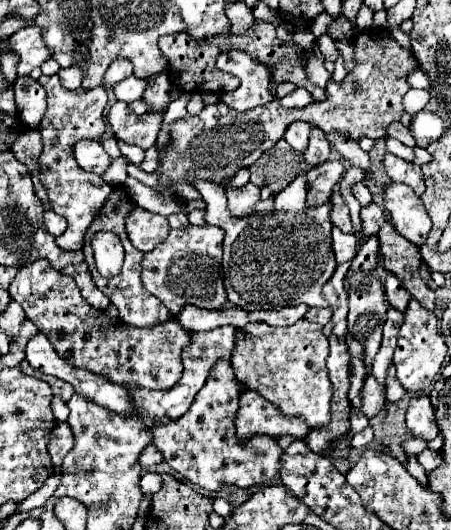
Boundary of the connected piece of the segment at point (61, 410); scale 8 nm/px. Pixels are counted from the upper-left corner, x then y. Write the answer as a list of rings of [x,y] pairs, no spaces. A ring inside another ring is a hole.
[[[60,397],[52,399],[52,411],[54,411],[56,421],[66,421],[68,419],[68,407],[66,407],[66,403]]]

